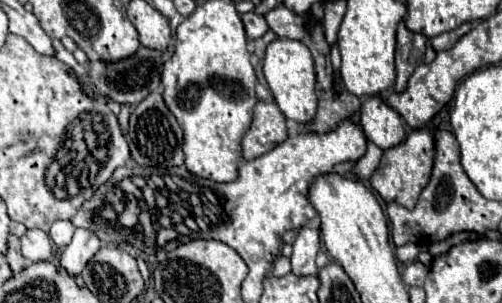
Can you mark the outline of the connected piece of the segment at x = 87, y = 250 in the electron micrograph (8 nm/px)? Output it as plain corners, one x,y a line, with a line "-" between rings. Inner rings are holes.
75,229
75,235
67,247
61,251
59,265
69,277
79,277
89,259
101,249
101,241
95,233
89,233
87,229

